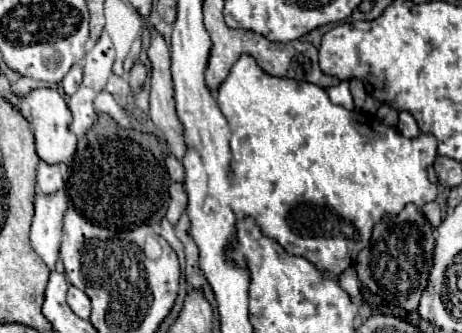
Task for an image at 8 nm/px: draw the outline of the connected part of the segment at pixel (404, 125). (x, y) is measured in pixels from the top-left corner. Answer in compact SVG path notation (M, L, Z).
M398 111L398 113L399 122L397 128L400 133L408 138L417 137L420 130L412 115L407 111Z

